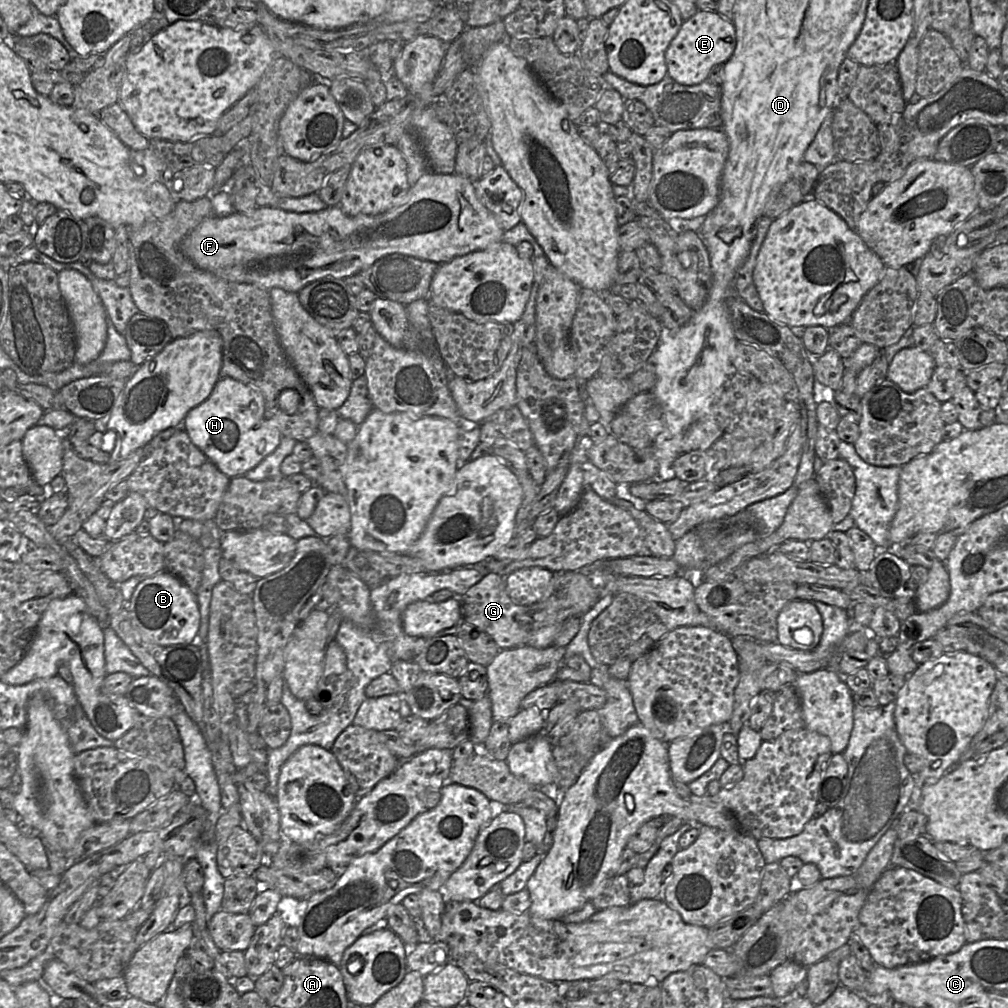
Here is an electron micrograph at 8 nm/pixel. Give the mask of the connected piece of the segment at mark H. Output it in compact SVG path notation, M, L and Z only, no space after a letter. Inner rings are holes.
M220 377L211 395L187 413L185 430L193 443L230 478L243 476L259 465L277 449L282 438L275 421L266 417L261 391L231 377Z

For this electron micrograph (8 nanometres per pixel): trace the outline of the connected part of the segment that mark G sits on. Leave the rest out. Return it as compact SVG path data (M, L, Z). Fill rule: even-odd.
M579 571L553 572L544 599L528 606L518 605L507 593L505 577L487 572L466 593L457 597L462 607L462 621L489 634L501 650L526 645L532 635L543 627L583 616L599 601L601 593L588 576Z

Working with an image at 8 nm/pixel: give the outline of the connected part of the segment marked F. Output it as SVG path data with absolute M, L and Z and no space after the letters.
M455 172L446 175L440 173L427 173L420 177L420 179L410 187L408 192L408 202L381 214L358 214L356 216L349 216L345 214L339 206L328 206L323 210L308 213L288 212L278 207L270 206L258 207L254 212L249 214L234 212L233 214L225 217L215 215L205 219L184 239L182 244L182 251L186 257L189 258L197 267L211 272L225 280L231 282L254 284L258 287L264 288L267 291L278 287L288 292L298 293L307 284L326 276L344 279L350 275L358 274L362 269L369 267L376 260L394 253L433 261L439 265L447 263L456 257L460 257L477 250L483 250L492 244L501 242L503 233L504 230L499 226L493 214L477 197L475 191L475 182L470 182Z

